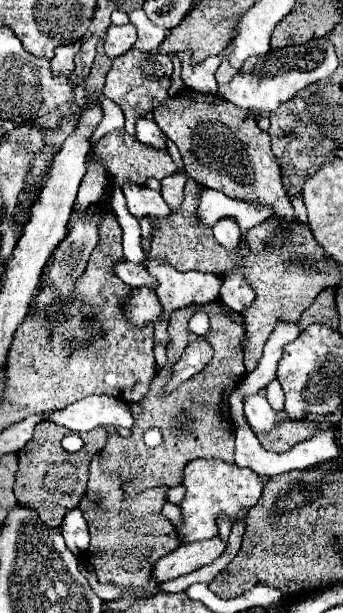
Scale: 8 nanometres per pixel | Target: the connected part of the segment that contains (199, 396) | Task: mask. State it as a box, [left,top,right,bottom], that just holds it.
[102,302,246,496]

